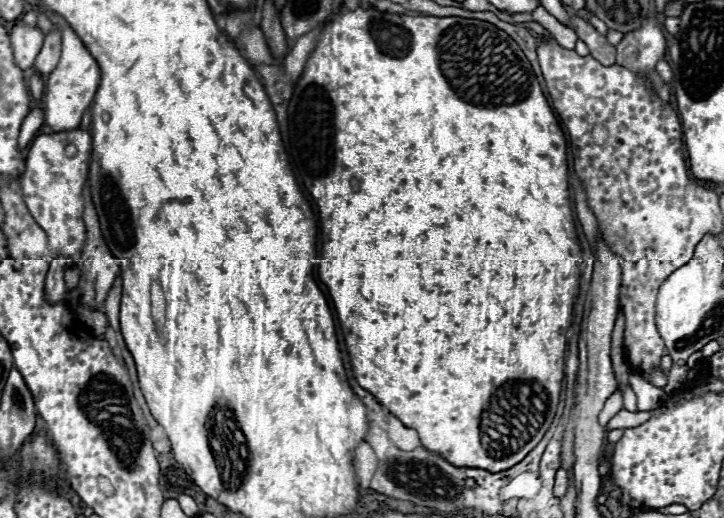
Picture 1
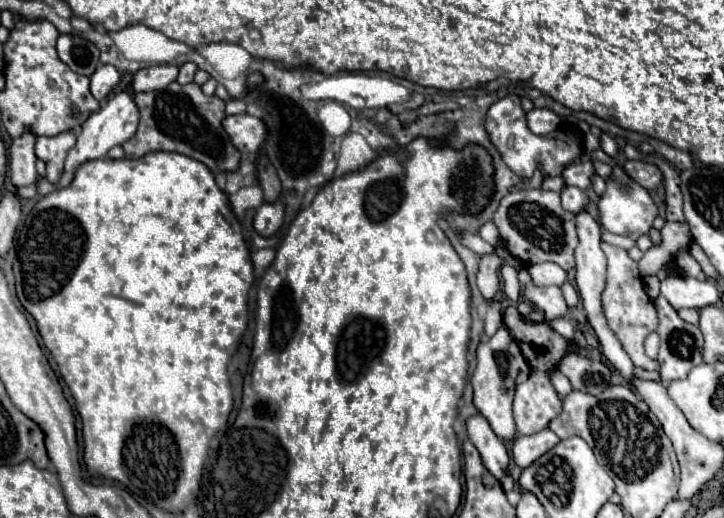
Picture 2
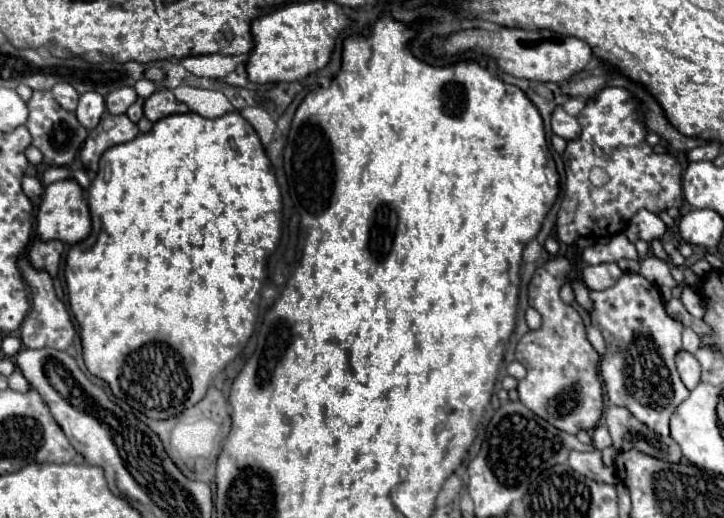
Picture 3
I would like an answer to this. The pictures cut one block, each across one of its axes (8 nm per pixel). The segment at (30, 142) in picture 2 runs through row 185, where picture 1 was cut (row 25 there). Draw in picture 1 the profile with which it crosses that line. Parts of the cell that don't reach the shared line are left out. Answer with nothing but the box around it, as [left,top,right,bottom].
[12,20,44,70]

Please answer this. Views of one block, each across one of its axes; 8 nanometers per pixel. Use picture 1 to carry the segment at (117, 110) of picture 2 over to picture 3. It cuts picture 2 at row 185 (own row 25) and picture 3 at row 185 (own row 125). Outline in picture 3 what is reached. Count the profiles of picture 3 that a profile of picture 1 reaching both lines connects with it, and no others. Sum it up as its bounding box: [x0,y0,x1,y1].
[36,178,92,244]

